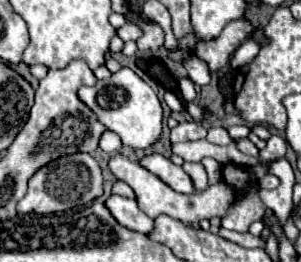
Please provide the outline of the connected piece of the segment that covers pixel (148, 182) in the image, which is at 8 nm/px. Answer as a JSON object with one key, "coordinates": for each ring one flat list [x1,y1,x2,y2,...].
{"coordinates":[[120,153,114,155,114,157,110,157,108,167,110,167,110,171,114,173,114,177,116,177,118,181,124,181,124,183,128,183,128,185,134,189,140,209,142,209,148,217,152,217,152,219,164,213,164,215,170,215,170,217,182,221,182,223,198,225,202,219,224,217,226,211,230,209,230,205,232,205,234,199,236,199,234,189,232,189,230,185,226,185,224,181,220,181,220,183,208,187,206,193,192,193,192,195,176,193,176,191,172,191,164,181,160,181,154,173,150,173,150,171,144,169,140,163,130,161,128,157,124,157,124,155,120,155]]}

